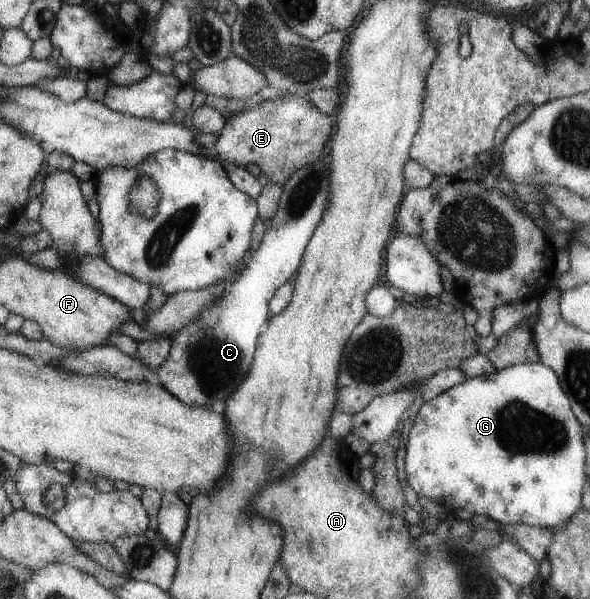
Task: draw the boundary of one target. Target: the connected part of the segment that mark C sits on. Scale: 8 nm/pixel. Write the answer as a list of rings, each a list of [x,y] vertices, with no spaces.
[[[330,154],[321,155],[301,167],[284,182],[279,212],[273,217],[271,228],[263,234],[259,249],[252,252],[243,274],[237,280],[231,279],[221,298],[202,310],[200,320],[190,322],[170,336],[172,347],[168,359],[157,372],[160,385],[177,400],[193,406],[213,406],[217,400],[225,400],[247,376],[259,336],[267,328],[271,317],[269,301],[283,283],[295,276],[302,263],[305,246],[327,208],[330,188],[327,182],[323,184],[323,162],[327,178]]]

